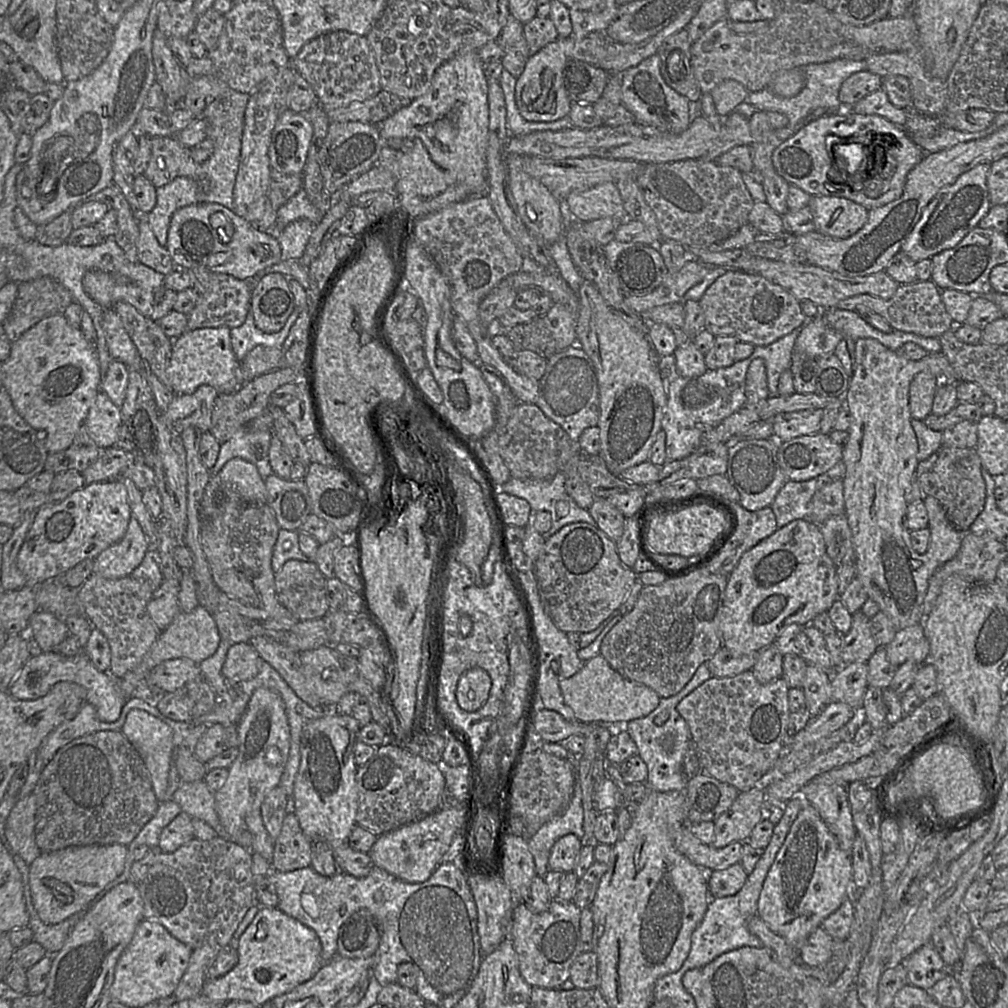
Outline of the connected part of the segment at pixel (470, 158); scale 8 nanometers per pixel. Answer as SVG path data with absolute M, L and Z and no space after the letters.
M478 51L458 53L436 69L426 94L413 99L376 126L382 139L420 139L432 162L463 186L468 198L486 195L482 193L487 193L487 98L488 82Z

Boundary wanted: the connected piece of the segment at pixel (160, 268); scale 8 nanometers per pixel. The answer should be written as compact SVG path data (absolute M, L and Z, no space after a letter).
M142 214L138 219L138 238L136 240L138 260L155 271L167 275L175 268L175 264L170 257L166 247L159 244L153 234L146 215Z

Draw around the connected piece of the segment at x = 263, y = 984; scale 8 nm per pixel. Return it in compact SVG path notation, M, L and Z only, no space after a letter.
M259 906L251 924L231 946L238 952L237 964L223 976L205 980L201 992L209 1000L221 1004L246 1001L260 1007L313 978L325 964L317 933L277 907Z

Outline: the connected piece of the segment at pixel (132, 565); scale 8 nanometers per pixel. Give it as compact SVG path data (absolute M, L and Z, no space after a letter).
M132 514L123 538L94 559L92 574L111 580L129 576L143 561L149 548L149 541Z

